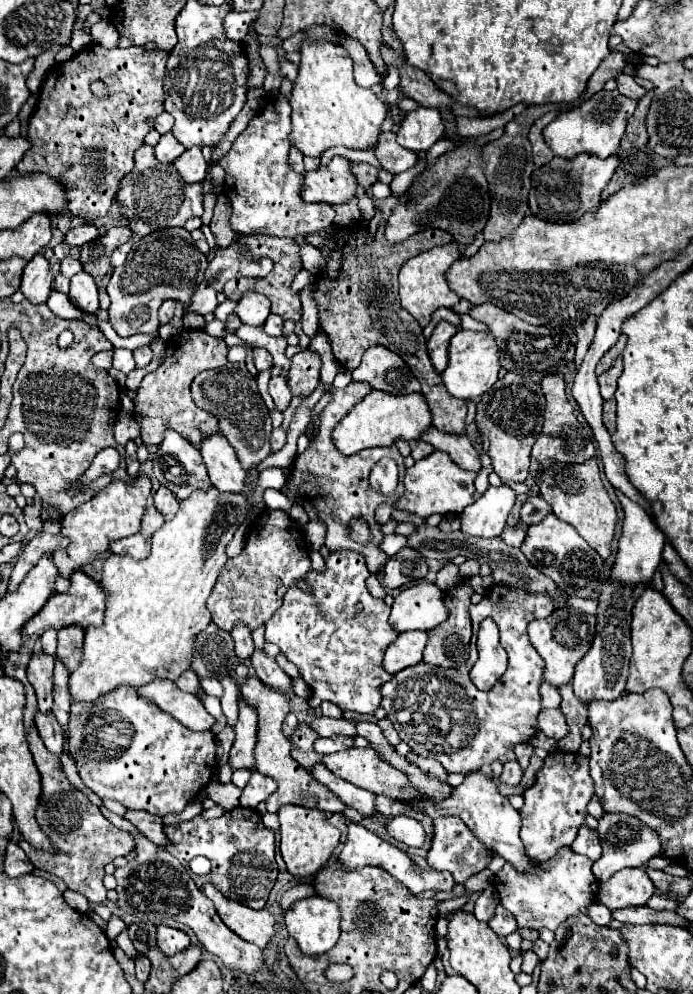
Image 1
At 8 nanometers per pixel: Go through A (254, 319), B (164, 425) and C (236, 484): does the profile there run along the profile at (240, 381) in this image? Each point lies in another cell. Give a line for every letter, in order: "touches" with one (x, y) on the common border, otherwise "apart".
A: apart
B: touches (194, 401)
C: touches (234, 450)

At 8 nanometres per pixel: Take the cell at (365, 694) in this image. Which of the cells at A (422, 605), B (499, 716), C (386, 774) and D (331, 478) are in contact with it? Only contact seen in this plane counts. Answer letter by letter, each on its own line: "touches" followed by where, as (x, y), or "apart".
A: touches (390, 623)
B: touches (381, 692)
C: apart
D: touches (357, 551)

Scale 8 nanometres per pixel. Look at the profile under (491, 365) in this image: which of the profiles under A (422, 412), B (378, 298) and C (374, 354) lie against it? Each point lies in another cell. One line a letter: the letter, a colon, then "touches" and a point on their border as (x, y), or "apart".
A: apart
B: touches (449, 392)
C: apart

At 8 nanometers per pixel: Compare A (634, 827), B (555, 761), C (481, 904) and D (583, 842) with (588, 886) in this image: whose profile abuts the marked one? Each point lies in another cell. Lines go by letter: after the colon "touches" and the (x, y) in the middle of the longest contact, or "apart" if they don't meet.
A: touches (594, 874)
B: touches (555, 854)
C: touches (497, 893)
D: touches (580, 854)

